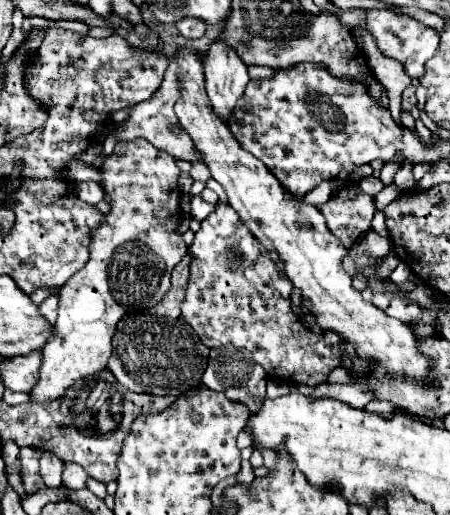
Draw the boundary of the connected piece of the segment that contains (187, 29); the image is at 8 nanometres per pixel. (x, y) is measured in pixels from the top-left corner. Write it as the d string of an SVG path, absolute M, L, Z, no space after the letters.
M178 20L178 24L174 26L184 38L200 38L206 30L206 24L202 24L202 20Z

